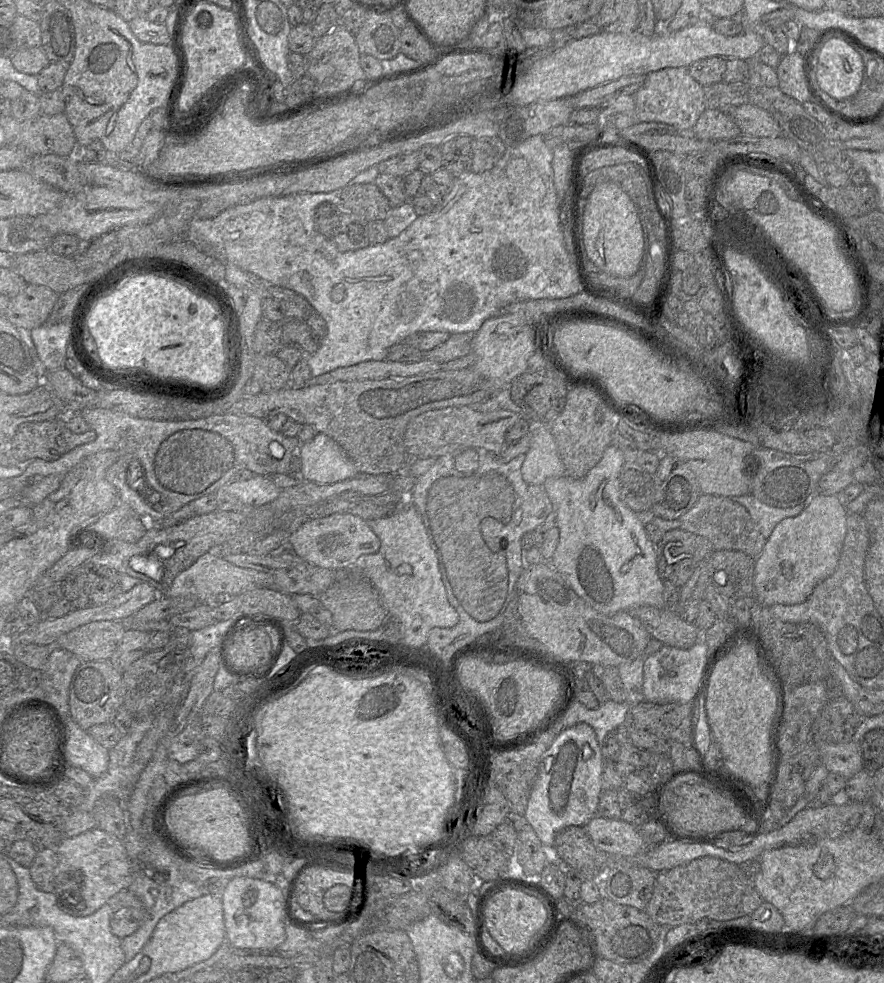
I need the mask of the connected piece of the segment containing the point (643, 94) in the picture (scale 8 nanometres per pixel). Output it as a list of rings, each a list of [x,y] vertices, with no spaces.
[[[687,67],[664,68],[647,74],[634,100],[637,123],[660,122],[677,129],[692,129],[708,107],[704,87],[690,75]]]

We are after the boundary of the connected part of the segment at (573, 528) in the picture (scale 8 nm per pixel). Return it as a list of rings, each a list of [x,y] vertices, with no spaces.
[[[610,444],[598,464],[585,477],[564,475],[548,478],[543,483],[556,513],[556,526],[560,531],[551,566],[579,597],[604,615],[630,611],[640,606],[667,608],[663,598],[663,579],[657,566],[656,543],[649,539],[645,525],[620,497],[620,471],[624,462],[622,451]]]

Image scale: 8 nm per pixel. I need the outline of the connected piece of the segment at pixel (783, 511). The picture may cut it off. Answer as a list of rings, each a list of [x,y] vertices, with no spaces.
[[[752,494],[728,498],[747,509],[757,529],[767,539],[780,521],[800,514],[809,505],[812,496],[808,496],[803,503],[788,508],[770,506]]]

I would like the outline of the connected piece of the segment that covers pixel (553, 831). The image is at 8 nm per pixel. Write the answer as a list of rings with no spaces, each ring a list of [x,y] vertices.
[[[587,723],[562,730],[540,758],[524,817],[550,852],[559,831],[568,826],[585,826],[596,815],[604,767],[600,744],[593,728]]]

